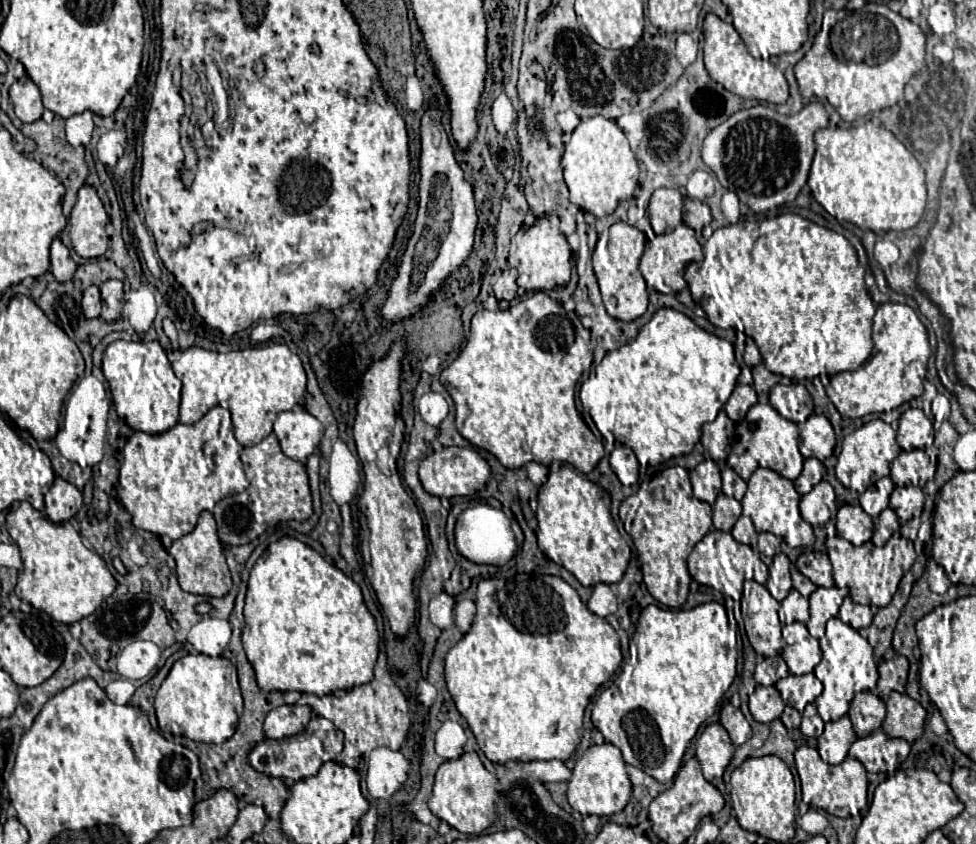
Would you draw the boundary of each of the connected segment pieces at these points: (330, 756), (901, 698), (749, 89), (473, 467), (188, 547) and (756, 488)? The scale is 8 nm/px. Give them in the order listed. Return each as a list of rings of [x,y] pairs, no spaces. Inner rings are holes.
[[[315,716],[307,728],[301,734],[283,738],[283,740],[263,740],[259,742],[253,752],[249,754],[249,764],[267,774],[267,776],[277,776],[277,778],[293,778],[293,780],[301,780],[301,778],[309,778],[315,776],[317,770],[321,768],[323,762],[327,760],[335,760],[337,754],[341,754],[343,750],[343,734],[341,730],[335,728],[333,722],[329,722],[327,718]]]
[[[893,692],[887,698],[887,716],[883,722],[883,732],[891,738],[903,738],[907,742],[915,742],[921,738],[925,728],[925,708],[909,698],[907,694]]]
[[[707,14],[703,20],[703,36],[704,65],[715,82],[721,82],[729,92],[741,98],[765,100],[771,104],[783,104],[789,98],[789,86],[783,72],[767,60],[755,60],[731,24],[723,22],[715,14]]]
[[[451,446],[451,448],[443,448],[441,452],[433,452],[419,466],[419,478],[421,478],[423,488],[429,494],[439,496],[439,498],[441,496],[445,496],[445,498],[471,496],[485,486],[485,482],[489,480],[489,474],[491,474],[489,464],[477,450],[459,448],[459,446]]]
[[[201,512],[201,518],[193,528],[193,532],[175,540],[169,552],[177,562],[179,584],[185,592],[201,596],[225,596],[231,590],[231,574],[223,556],[221,542],[217,538],[217,526],[211,512]]]
[[[757,468],[747,482],[747,492],[745,492],[741,504],[743,504],[743,514],[753,520],[757,532],[771,532],[771,534],[783,538],[787,542],[787,546],[791,546],[791,548],[805,548],[815,542],[815,534],[813,534],[811,524],[807,524],[801,518],[799,500],[801,500],[801,496],[795,490],[795,484],[791,480],[781,478],[781,474],[777,474],[775,470]]]

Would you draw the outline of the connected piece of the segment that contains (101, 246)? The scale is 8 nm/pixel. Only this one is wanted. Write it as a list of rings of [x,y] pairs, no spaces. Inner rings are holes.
[[[83,186],[79,190],[79,200],[71,210],[71,218],[69,218],[69,226],[71,226],[69,236],[75,252],[81,258],[97,258],[105,254],[109,246],[109,238],[105,232],[107,222],[109,216],[95,188]]]

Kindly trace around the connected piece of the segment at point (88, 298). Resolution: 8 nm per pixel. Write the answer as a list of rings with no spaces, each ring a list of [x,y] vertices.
[[[89,286],[83,292],[81,306],[83,306],[85,318],[97,318],[101,314],[101,294],[99,294],[99,288],[97,286]]]

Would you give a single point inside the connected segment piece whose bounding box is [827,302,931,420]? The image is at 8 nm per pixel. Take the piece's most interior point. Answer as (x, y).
(894, 374)

